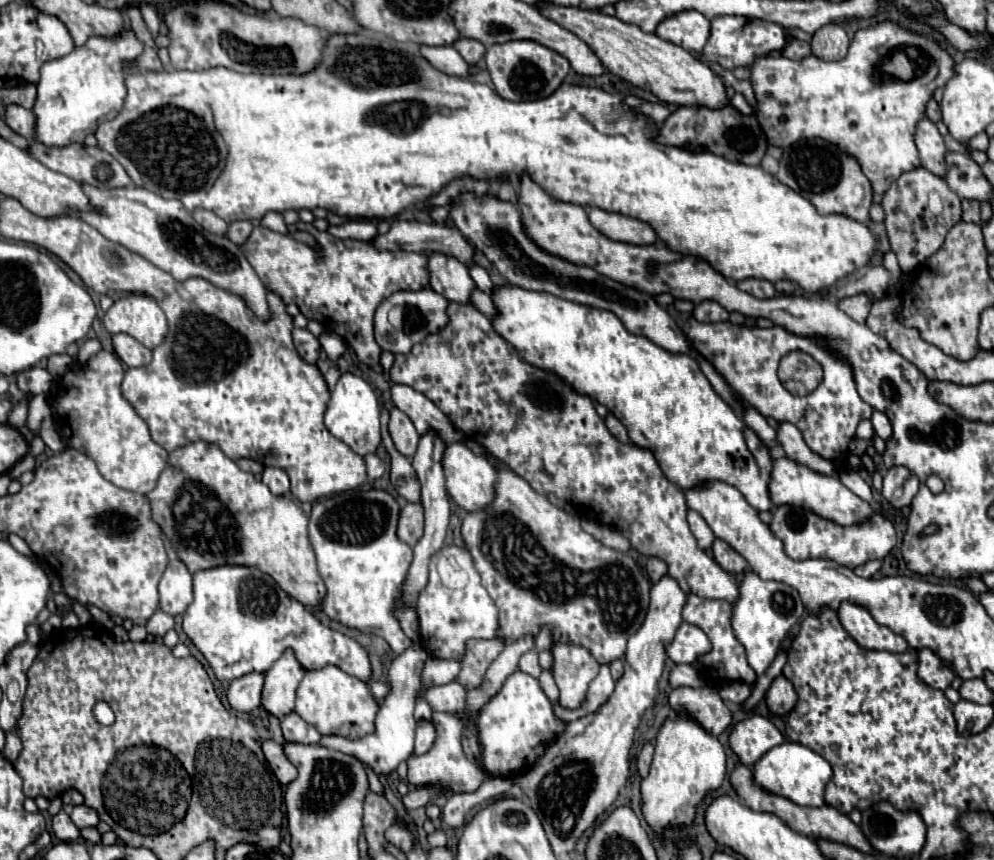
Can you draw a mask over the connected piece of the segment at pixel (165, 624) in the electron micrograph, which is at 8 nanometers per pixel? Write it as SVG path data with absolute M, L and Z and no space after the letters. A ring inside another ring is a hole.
M160 609L150 617L150 621L146 625L148 633L150 635L158 635L158 637L164 637L166 631L170 631L172 627L174 627L174 617L164 613L164 611L160 611Z

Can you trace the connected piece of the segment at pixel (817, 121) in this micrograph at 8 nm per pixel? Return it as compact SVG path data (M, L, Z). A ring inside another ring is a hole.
M880 21L866 29L858 29L850 41L848 55L842 61L826 63L814 55L806 59L786 59L786 57L756 57L752 69L752 87L758 99L758 121L768 137L770 145L790 147L802 137L822 137L838 145L844 153L858 159L862 173L870 179L876 193L884 195L886 189L902 175L920 167L920 155L914 143L916 123L926 113L926 103L932 99L934 89L944 87L950 77L954 77L954 59L940 47L932 35L918 35L906 27L892 21ZM896 51L906 51L914 65L914 75L910 79L898 79L886 71L886 63Z

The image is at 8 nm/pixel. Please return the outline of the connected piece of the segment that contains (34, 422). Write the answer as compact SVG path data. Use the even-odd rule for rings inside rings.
M34 395L30 399L30 413L28 413L28 419L26 419L26 427L38 435L40 431L40 423L44 417L50 415L50 407L48 407L48 401L44 395Z

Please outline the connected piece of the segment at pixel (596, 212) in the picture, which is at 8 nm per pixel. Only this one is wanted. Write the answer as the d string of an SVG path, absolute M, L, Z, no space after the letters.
M590 207L588 215L590 215L590 223L600 233L604 233L614 241L624 241L632 245L652 245L658 239L654 229L640 219L632 219L620 213L608 213L598 207Z

